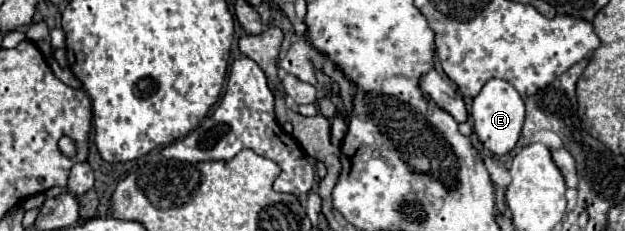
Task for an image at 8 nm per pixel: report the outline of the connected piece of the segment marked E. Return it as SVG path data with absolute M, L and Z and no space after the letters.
M489 79L485 87L479 91L479 95L473 99L471 105L471 119L473 119L473 131L477 133L479 141L495 155L509 153L521 135L521 127L525 121L525 105L517 89L503 79Z

